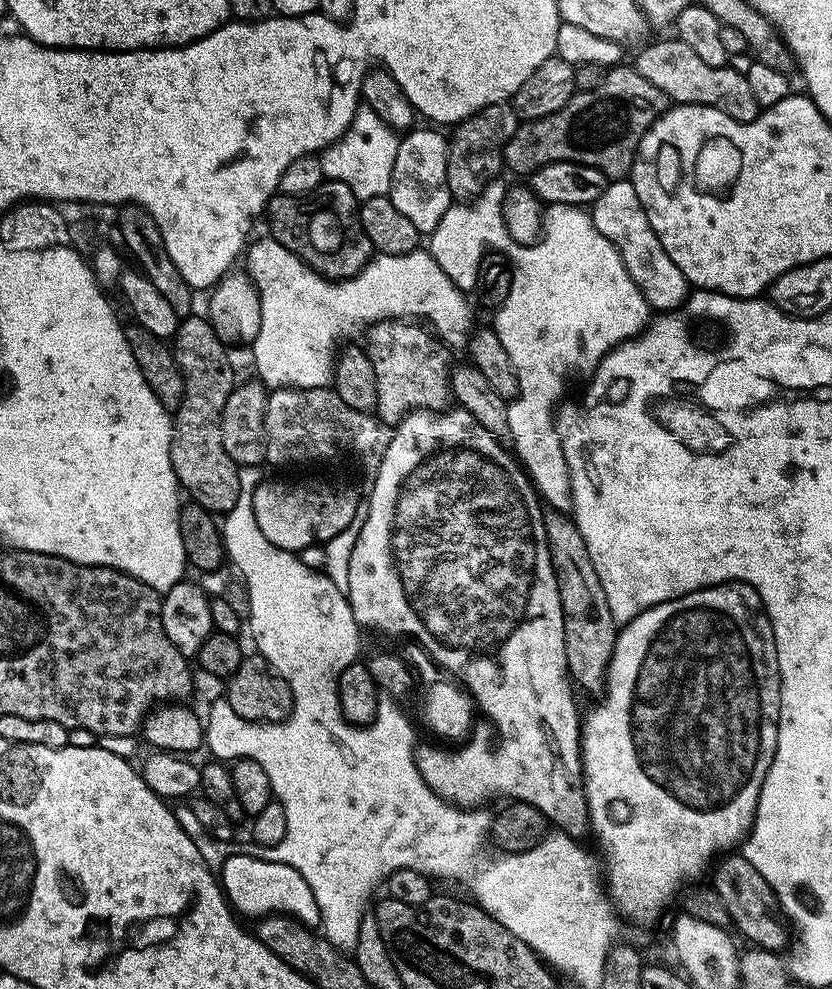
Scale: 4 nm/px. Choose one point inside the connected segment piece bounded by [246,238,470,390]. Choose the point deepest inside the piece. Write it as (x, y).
(302, 313)

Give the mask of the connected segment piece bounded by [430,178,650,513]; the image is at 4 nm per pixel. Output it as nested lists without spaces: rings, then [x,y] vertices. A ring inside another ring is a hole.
[[[500,178],[493,180],[484,188],[484,195],[477,196],[471,204],[457,203],[454,210],[442,214],[440,227],[430,233],[430,246],[434,252],[462,250],[466,254],[475,254],[479,248],[489,245],[492,250],[508,257],[512,266],[512,285],[510,294],[506,294],[503,304],[499,305],[497,312],[500,313],[494,323],[517,376],[517,394],[507,401],[508,436],[512,440],[514,455],[527,472],[537,496],[551,511],[567,513],[572,506],[572,487],[556,429],[557,405],[565,399],[564,391],[571,380],[580,380],[591,372],[593,375],[609,352],[648,327],[650,309],[646,298],[630,278],[618,250],[606,237],[598,234],[591,215],[583,207],[565,207],[562,212],[564,228],[545,227],[535,243],[515,241],[504,225],[506,187],[502,181]]]

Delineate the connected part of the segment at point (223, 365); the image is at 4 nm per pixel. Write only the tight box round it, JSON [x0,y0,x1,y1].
[170,315,240,514]

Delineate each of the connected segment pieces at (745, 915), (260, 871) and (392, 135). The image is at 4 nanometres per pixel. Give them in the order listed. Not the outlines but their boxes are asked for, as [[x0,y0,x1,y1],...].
[[710,854,784,950],[218,854,324,928],[319,107,399,198]]

